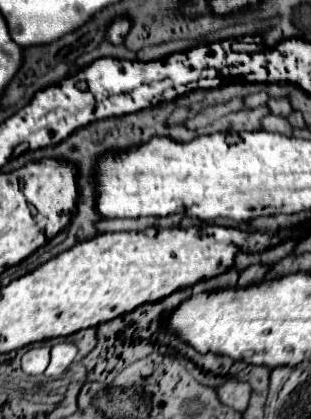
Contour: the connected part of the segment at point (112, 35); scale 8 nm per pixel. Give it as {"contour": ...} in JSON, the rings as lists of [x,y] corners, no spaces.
{"contour":[[[119,17],[119,19],[115,19],[113,25],[109,27],[107,39],[109,39],[111,43],[115,43],[115,45],[117,45],[117,43],[123,43],[127,31],[129,31],[129,19],[127,19],[127,17]]]}

